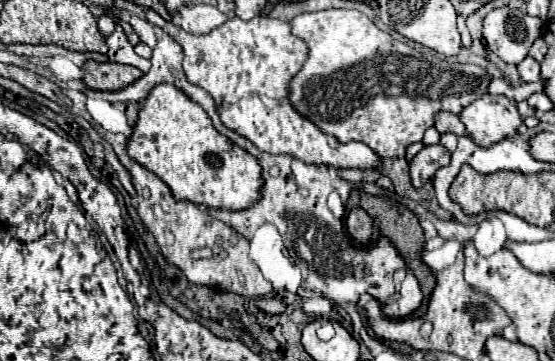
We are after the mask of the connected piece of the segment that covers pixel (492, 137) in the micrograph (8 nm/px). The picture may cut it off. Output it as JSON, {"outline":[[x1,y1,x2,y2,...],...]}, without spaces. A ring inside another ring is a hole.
{"outline":[[484,93,460,113,462,123,466,125,468,135,478,145,498,143,502,137,516,133,522,125,522,117,516,109,516,103,504,95]]}

